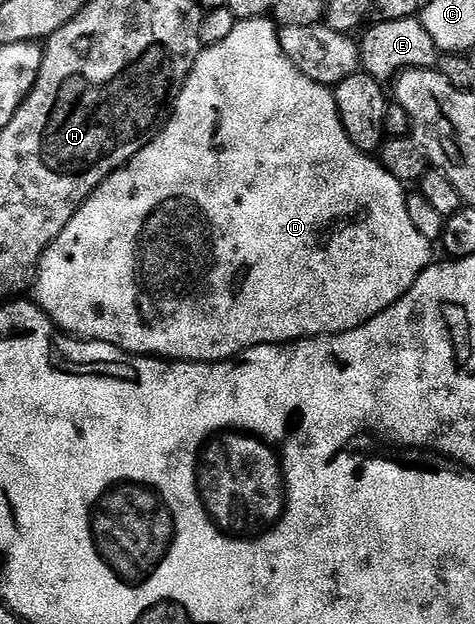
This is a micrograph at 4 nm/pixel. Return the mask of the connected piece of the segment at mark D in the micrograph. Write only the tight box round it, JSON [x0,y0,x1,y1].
[35,18,434,363]

